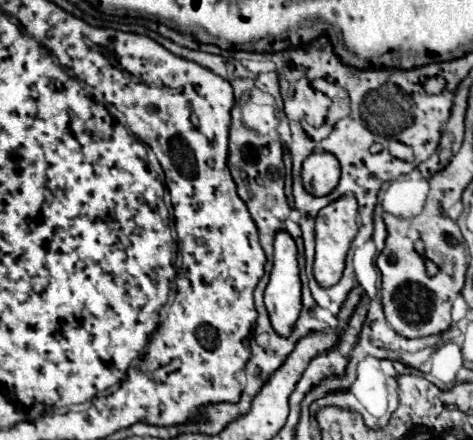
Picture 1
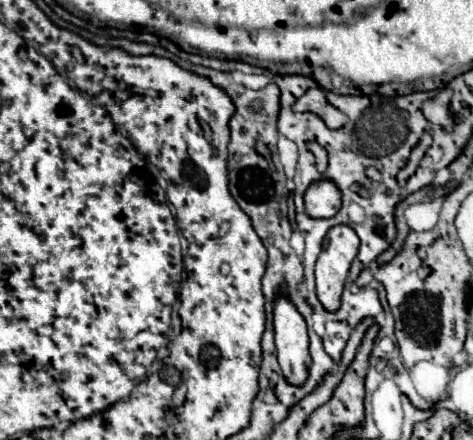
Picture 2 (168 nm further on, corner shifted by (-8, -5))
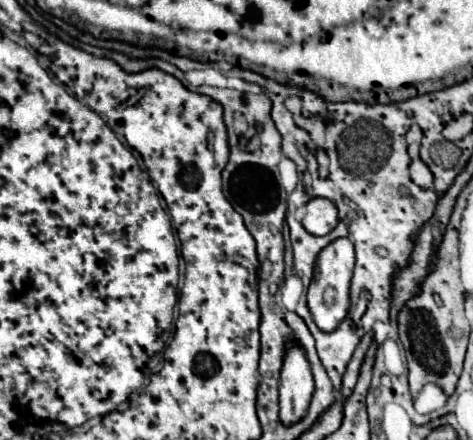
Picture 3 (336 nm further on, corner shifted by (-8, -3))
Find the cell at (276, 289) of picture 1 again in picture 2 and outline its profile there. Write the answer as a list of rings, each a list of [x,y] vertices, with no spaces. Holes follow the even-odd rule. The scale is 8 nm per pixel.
[[[280,296],[274,304],[274,332],[278,364],[288,384],[302,386],[308,380],[310,352],[308,352],[308,332],[306,322],[300,312]]]

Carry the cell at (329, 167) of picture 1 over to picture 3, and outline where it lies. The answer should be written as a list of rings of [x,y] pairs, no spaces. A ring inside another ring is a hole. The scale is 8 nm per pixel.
[[[312,198],[306,204],[306,216],[302,226],[316,236],[328,234],[338,224],[338,208],[328,198]]]

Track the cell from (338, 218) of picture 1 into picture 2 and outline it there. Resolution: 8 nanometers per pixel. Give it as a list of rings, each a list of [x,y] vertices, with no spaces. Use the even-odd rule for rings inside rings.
[[[350,226],[332,228],[316,260],[316,296],[324,310],[336,312],[340,308],[340,296],[350,270],[352,260],[358,254],[360,240]]]

